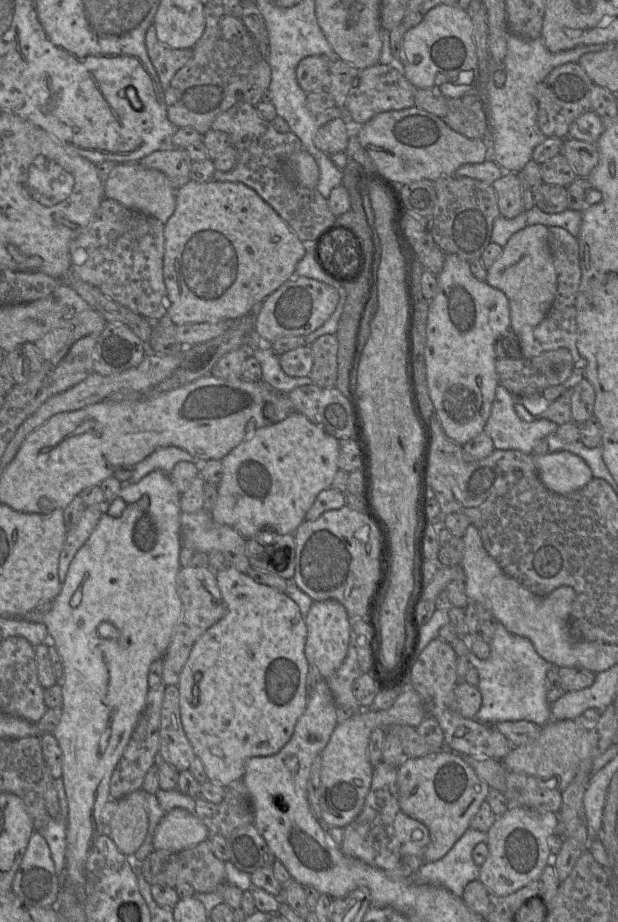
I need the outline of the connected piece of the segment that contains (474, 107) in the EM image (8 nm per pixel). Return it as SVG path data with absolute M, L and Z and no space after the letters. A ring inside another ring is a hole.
M473 87L461 97L448 99L448 110L441 118L452 130L469 138L483 139L488 121L483 106Z

